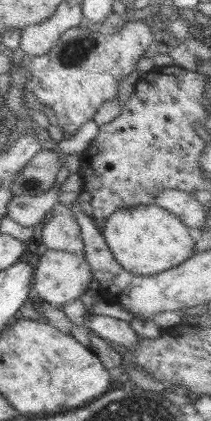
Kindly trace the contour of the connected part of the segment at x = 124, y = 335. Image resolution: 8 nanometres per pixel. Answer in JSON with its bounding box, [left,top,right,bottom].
[85,315,139,349]

